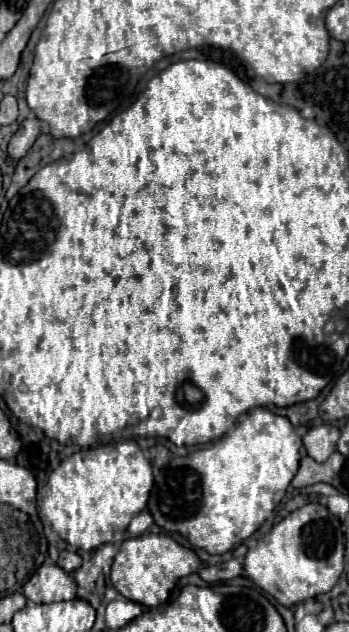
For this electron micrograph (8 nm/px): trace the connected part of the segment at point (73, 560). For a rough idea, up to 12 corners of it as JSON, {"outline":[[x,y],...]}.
{"outline":[[65,551],[61,561],[63,569],[69,573],[81,565],[77,553]]}

